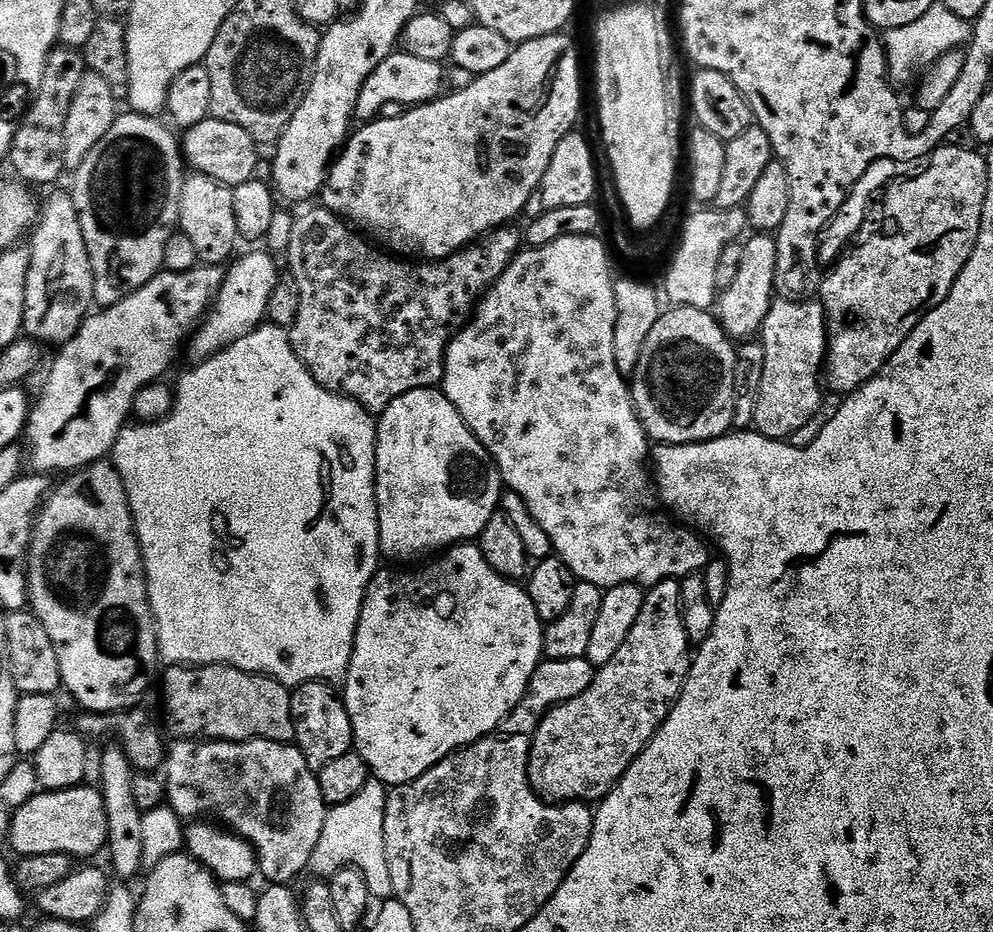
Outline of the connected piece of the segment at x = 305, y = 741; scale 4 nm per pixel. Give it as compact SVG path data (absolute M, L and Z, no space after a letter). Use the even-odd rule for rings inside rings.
M311 680L308 684L301 684L292 692L292 721L296 727L295 743L304 752L304 757L312 765L313 769L321 770L328 763L341 758L347 752L353 751L354 741L352 738L352 719L346 710L341 693L336 692L331 683L322 680Z

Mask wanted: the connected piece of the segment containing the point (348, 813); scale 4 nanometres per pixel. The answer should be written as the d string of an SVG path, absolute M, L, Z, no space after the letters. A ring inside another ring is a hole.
M369 782L360 792L335 806L329 807L328 817L322 826L322 838L318 838L318 846L314 846L310 872L316 878L331 878L340 868L353 866L366 870L371 891L388 898L393 895L390 866L386 858L386 838L384 823L386 822L386 802L388 792L385 785Z

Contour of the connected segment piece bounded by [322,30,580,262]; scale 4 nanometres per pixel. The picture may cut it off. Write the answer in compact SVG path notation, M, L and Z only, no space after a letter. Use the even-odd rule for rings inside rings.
M567 31L550 32L527 40L525 44L513 47L510 58L498 66L498 70L481 72L467 84L457 87L447 96L441 95L428 103L409 107L400 117L376 118L365 123L362 128L349 135L342 151L335 157L327 180L322 189L323 207L329 208L341 218L347 218L355 224L361 233L367 234L373 241L379 242L385 249L404 258L419 258L424 262L439 262L448 256L475 245L481 238L513 223L519 212L523 213L528 206L528 199L536 193L536 187L546 174L546 166L550 166L550 158L554 158L554 150L558 150L558 142L577 127L576 119L580 116L580 52L576 49L576 40L567 36Z

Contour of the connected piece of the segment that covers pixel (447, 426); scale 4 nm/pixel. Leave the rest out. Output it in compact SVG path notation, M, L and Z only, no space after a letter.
M439 387L415 388L388 403L384 411L379 413L376 425L376 501L378 502L378 522L380 523L380 551L389 561L412 560L415 556L424 556L427 552L439 553L455 545L475 541L482 534L486 522L497 515L500 504L500 488L502 481L500 472L496 468L496 462L488 451L484 449L484 443L470 430L470 426L462 418L462 414L450 402Z

